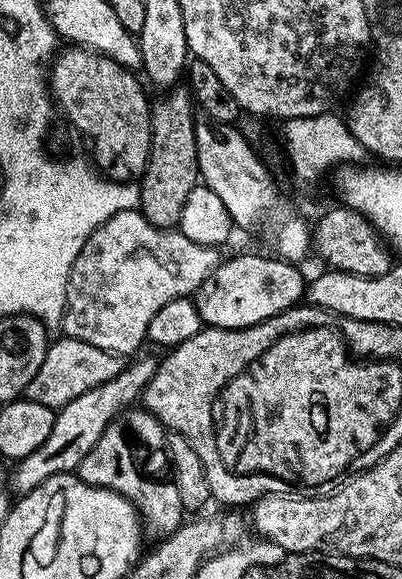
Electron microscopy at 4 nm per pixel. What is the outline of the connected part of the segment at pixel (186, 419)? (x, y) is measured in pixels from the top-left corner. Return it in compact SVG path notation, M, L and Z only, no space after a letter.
M296 306L255 324L251 328L212 328L205 326L189 342L181 342L166 353L164 360L158 361L149 386L145 386L141 404L152 412L167 432L181 434L197 450L201 466L205 466L205 478L209 482L212 497L219 492L219 456L215 456L215 440L211 440L211 394L225 376L242 368L243 363L262 351L263 348L289 334L292 328L304 324L330 323L334 313L314 306Z

